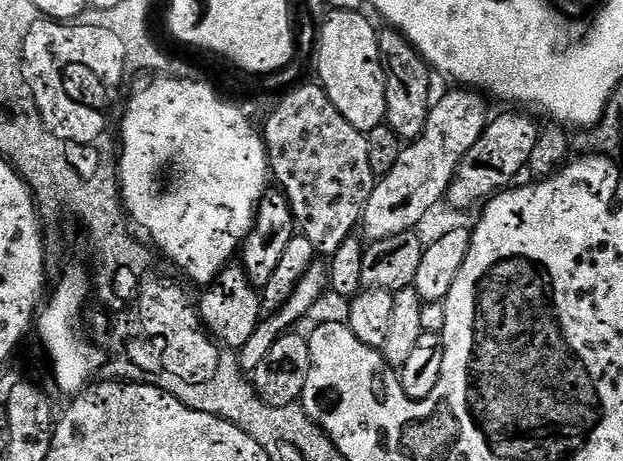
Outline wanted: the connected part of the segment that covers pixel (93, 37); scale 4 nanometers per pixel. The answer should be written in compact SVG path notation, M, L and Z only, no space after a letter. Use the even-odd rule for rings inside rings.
M40 16L29 26L22 51L21 74L36 102L44 108L57 108L71 103L66 90L66 68L76 64L94 74L104 87L114 90L124 80L129 65L124 42L111 33L97 27L72 26L68 22Z

